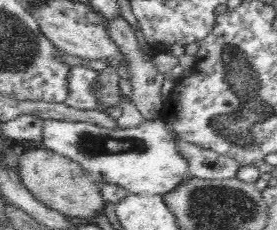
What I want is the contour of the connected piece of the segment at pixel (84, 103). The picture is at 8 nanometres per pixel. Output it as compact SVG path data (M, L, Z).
M85 65L73 66L67 74L68 96L65 103L72 108L80 110L103 110L109 113L113 119L121 117L120 107L102 109L96 95L92 92L91 84L96 80L100 71L95 71Z

